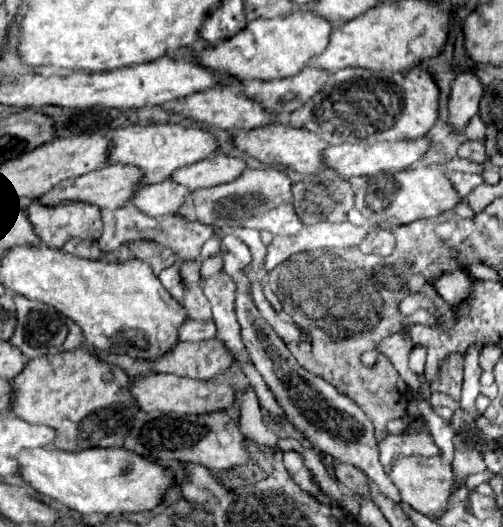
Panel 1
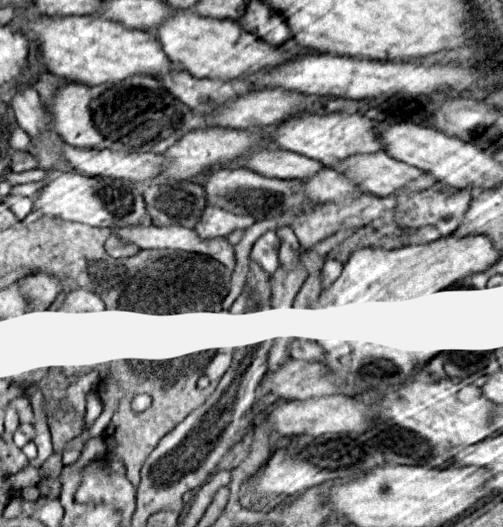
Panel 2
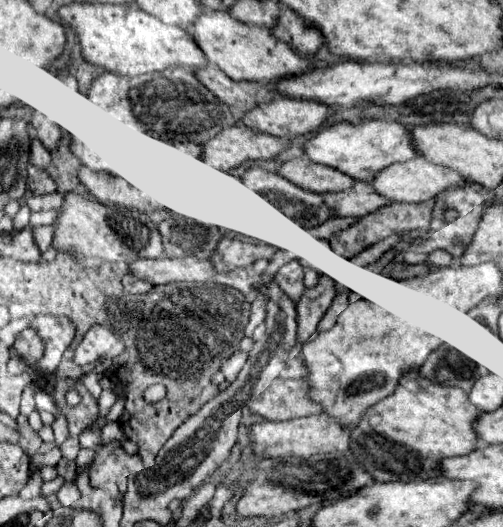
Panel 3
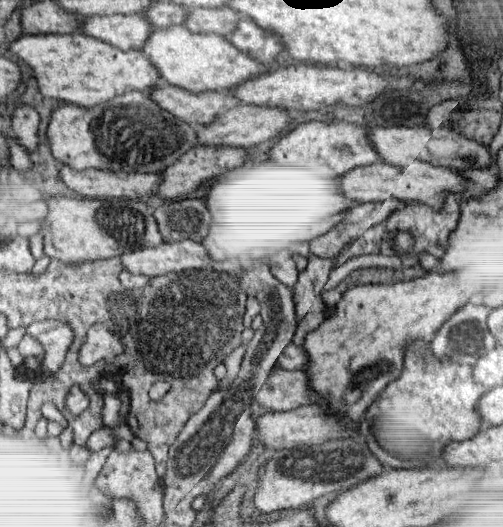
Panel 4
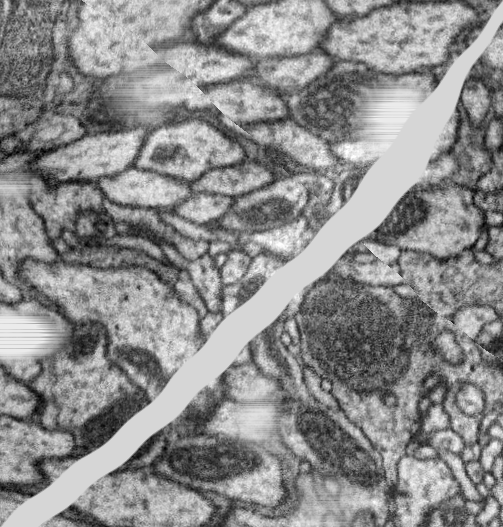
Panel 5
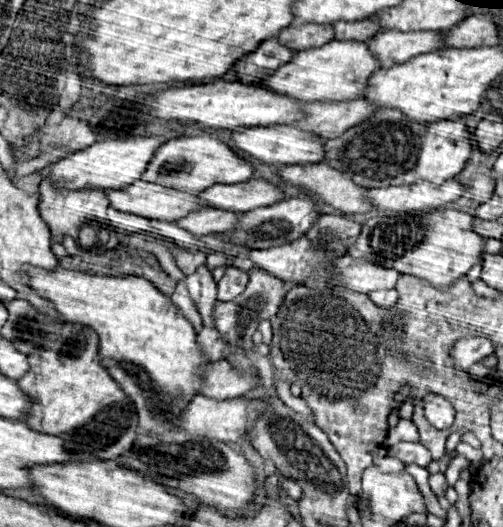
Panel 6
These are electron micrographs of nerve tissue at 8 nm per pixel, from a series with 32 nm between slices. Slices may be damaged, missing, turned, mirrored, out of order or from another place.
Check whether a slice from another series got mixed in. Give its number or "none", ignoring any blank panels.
none

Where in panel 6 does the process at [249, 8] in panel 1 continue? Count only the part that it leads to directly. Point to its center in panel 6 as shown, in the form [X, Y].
[301, 36]

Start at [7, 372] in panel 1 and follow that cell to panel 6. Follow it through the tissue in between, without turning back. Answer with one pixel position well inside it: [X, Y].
[12, 363]

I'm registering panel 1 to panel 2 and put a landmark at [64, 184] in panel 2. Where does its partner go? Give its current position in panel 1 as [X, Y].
[433, 176]

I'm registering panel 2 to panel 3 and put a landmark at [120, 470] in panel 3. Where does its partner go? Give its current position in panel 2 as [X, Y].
[104, 484]

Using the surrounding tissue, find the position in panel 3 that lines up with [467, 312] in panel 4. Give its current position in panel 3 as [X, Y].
[480, 311]

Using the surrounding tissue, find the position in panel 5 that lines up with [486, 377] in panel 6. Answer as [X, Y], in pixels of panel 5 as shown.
[491, 342]

